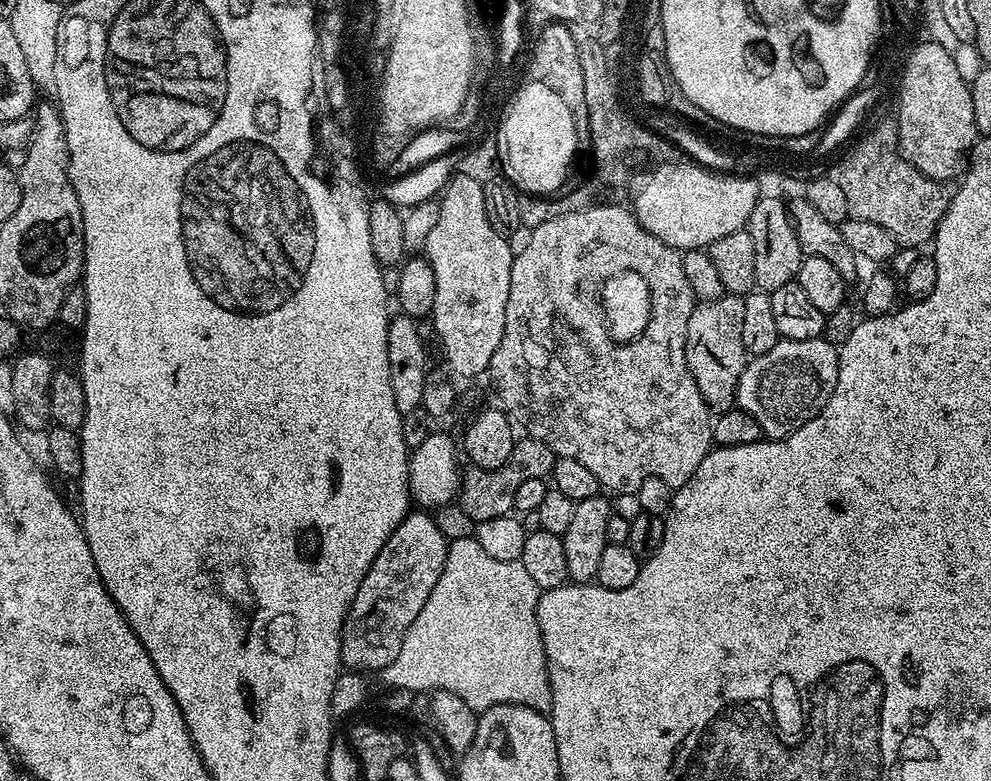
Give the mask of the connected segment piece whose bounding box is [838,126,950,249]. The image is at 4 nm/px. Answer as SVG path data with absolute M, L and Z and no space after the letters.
M895 127L876 128L869 136L864 136L856 144L856 149L840 164L838 179L842 191L846 193L846 206L849 217L862 222L874 222L882 226L894 239L897 245L906 248L919 249L928 240L936 235L936 228L942 222L942 218L948 209L950 192L941 181L931 180L923 176L914 165L900 152L900 146L896 139Z

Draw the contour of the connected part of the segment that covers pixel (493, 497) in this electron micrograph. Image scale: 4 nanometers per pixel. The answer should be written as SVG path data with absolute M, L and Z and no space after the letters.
M525 435L523 439L517 439L513 443L508 463L502 467L486 470L468 466L463 469L458 507L474 522L509 515L514 509L514 493L517 492L518 486L522 486L522 482L526 482L526 478L544 480L551 477L552 468L556 465L556 453L550 450L550 446L546 446L546 442L535 440L533 436Z

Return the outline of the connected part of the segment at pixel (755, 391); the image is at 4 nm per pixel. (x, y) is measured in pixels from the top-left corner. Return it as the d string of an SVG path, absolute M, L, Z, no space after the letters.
M823 338L819 340L785 340L781 339L770 350L761 356L753 356L744 367L742 378L738 382L735 407L741 408L754 422L758 422L761 433L769 440L780 440L798 430L810 418L814 418L826 406L830 394L834 394L834 386L838 382L838 366L840 353L837 345Z

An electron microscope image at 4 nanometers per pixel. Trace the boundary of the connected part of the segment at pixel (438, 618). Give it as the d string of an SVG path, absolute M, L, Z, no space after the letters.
M472 536L451 541L438 586L430 590L422 614L418 614L410 630L406 630L402 650L398 650L398 658L384 668L382 679L389 689L405 688L417 694L453 692L466 706L477 710L499 704L524 704L547 713L552 706L552 691L536 613L541 591L519 560L498 562L498 558L490 558Z

